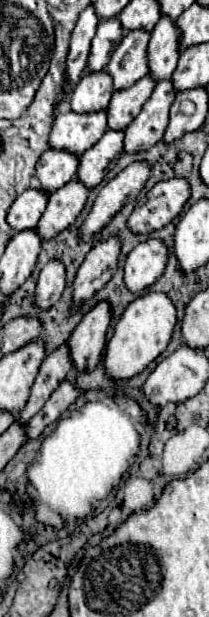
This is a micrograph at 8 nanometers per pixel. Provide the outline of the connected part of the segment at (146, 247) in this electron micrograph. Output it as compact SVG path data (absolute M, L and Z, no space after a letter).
M147 240L137 244L125 260L125 286L131 292L147 290L165 270L167 248L161 240Z

